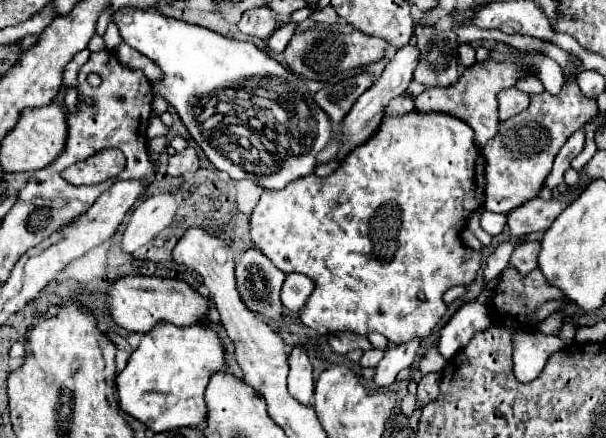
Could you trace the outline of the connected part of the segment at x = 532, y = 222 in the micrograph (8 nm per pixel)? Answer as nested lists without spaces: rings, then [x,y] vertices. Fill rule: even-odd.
[[[582,171],[578,183],[568,187],[558,197],[554,197],[550,201],[536,197],[536,199],[524,203],[522,207],[514,209],[512,213],[508,213],[510,233],[516,237],[522,237],[522,235],[546,231],[554,223],[554,219],[576,199],[576,195],[580,195],[588,187],[588,183],[590,183],[590,179],[586,179],[586,173]]]

